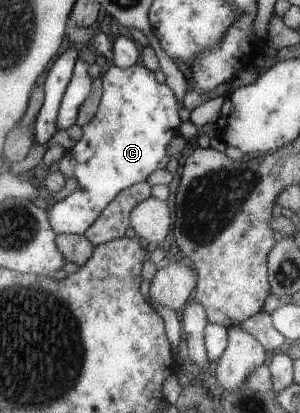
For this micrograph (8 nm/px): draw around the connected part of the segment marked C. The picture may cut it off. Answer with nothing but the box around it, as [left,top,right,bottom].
[47,63,180,235]

